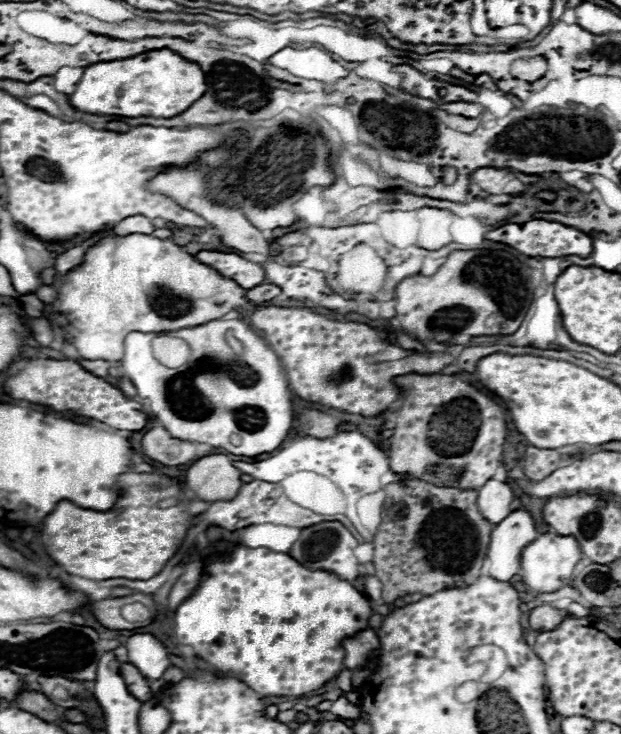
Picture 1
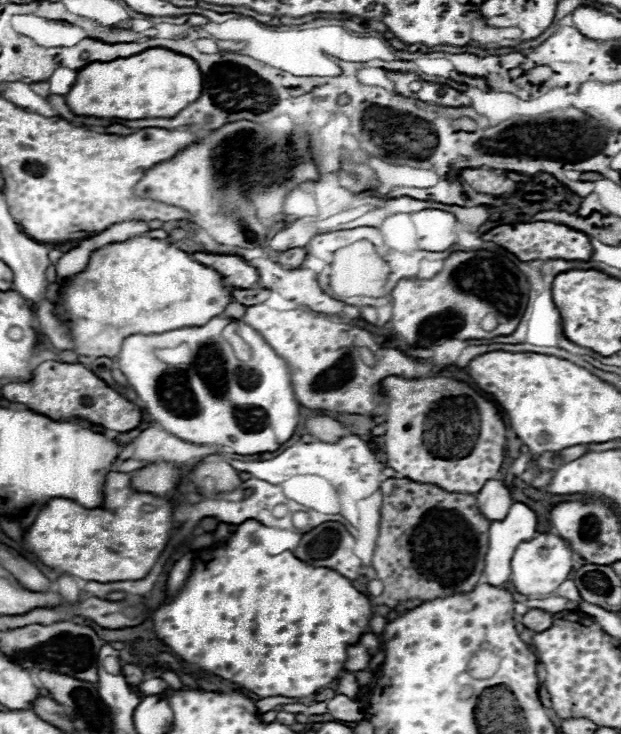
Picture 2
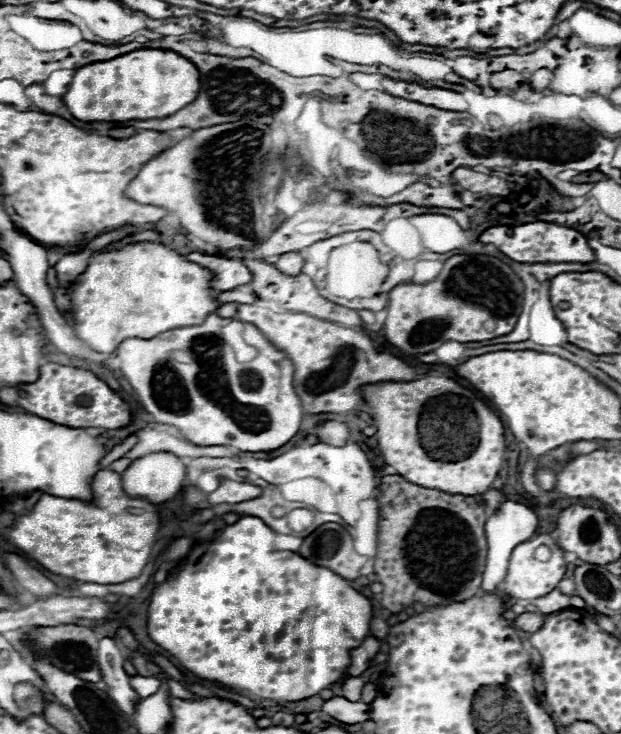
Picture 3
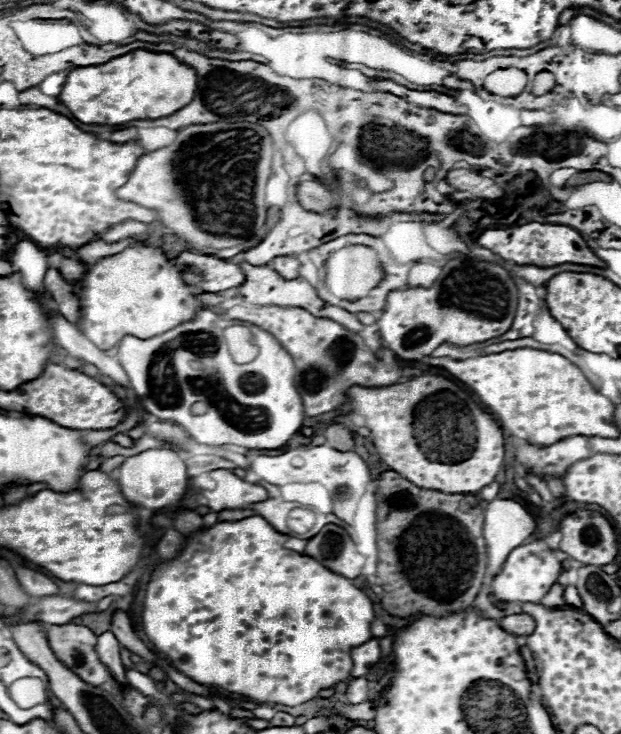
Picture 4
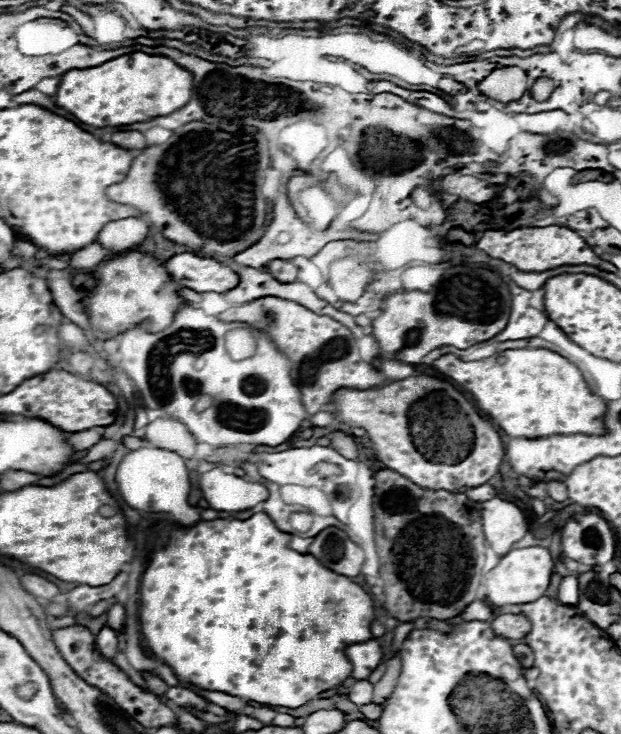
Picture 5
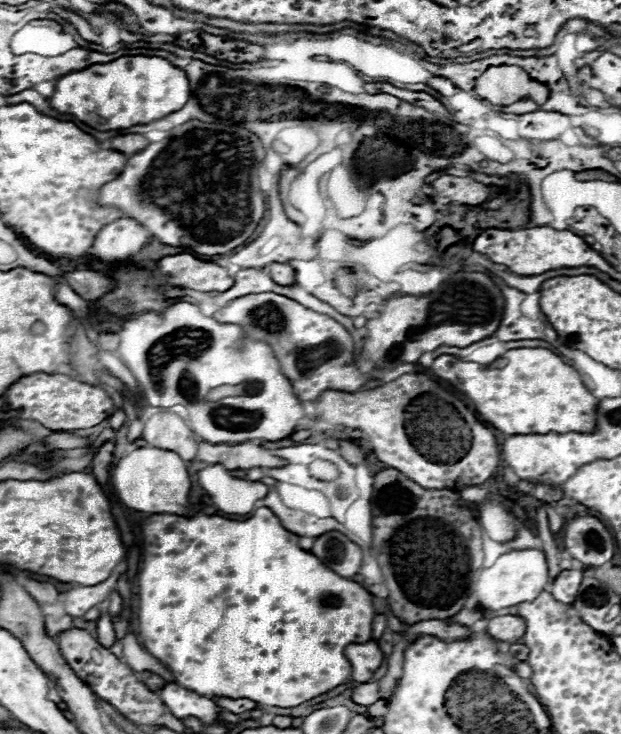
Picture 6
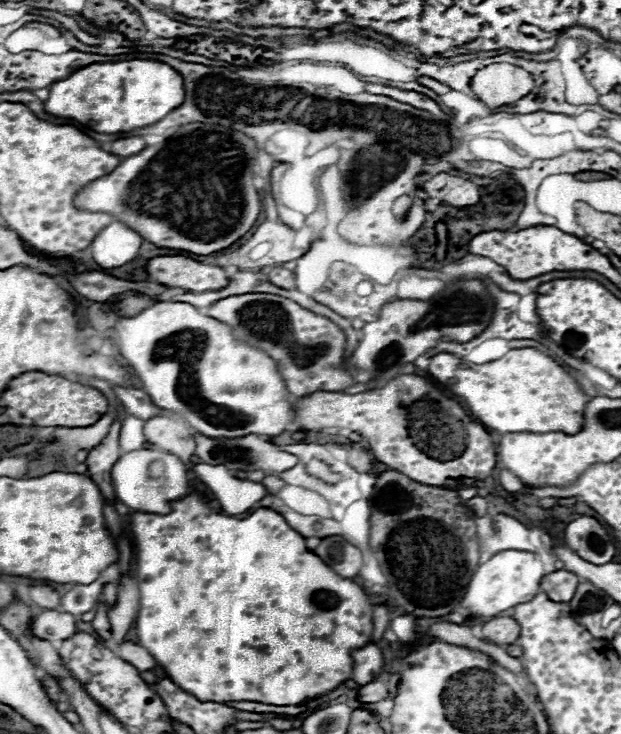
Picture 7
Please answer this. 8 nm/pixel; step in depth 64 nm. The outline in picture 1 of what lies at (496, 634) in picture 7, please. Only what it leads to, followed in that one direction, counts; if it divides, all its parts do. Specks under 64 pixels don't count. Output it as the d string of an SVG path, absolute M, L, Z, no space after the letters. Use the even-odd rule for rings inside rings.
M544 604L544 606L538 606L538 608L530 610L528 622L530 622L532 630L544 632L544 630L554 630L566 616L568 616L566 610L558 610L554 606Z

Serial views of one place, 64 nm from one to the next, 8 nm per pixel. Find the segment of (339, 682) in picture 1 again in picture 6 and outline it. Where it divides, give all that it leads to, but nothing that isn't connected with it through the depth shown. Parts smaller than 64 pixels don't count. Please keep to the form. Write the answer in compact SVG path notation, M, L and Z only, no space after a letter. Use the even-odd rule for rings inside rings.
M364 682L364 684L358 684L358 686L354 688L354 692L352 692L352 700L354 700L356 704L370 706L370 704L374 704L374 702L380 698L378 690L380 690L378 682Z

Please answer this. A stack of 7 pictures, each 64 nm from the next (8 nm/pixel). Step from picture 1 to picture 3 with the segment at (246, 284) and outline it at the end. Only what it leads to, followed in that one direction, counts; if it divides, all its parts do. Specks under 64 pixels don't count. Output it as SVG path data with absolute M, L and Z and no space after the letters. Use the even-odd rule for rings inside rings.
M190 252L186 256L186 260L200 264L202 268L210 270L214 274L210 288L218 290L218 292L226 292L232 290L236 286L244 286L252 280L250 270L234 258L224 258L224 256L208 256L208 254L200 254L200 252Z

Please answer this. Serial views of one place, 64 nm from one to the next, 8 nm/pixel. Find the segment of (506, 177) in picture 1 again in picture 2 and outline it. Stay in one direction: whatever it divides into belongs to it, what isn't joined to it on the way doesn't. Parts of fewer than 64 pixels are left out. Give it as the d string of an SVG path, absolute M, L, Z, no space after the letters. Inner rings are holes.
M466 168L460 172L460 178L464 184L472 186L476 192L500 196L500 194L512 194L516 190L516 184L504 176L498 176L494 172L478 170L478 168Z

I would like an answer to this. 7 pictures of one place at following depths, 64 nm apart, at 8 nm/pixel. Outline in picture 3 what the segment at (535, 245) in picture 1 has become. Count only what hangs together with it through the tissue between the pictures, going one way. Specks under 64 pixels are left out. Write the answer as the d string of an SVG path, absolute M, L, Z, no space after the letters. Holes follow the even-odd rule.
M530 222L522 226L494 226L480 234L482 244L494 244L502 254L516 262L528 264L556 264L556 262L594 262L596 256L588 246L588 240L582 232L550 224L550 222Z

